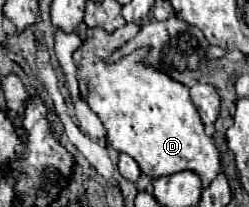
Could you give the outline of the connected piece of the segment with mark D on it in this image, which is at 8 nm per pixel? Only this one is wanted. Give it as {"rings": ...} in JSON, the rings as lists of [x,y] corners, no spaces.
{"rings":[[[124,24],[114,34],[88,28],[88,40],[74,52],[80,94],[100,116],[108,132],[106,138],[110,146],[132,156],[144,174],[150,178],[160,178],[182,170],[192,170],[200,176],[202,188],[206,188],[222,172],[220,152],[212,138],[204,134],[198,112],[190,102],[188,88],[146,66],[142,62],[146,50],[136,50],[112,66],[104,64],[102,60],[130,40],[136,32],[138,24]]]}

